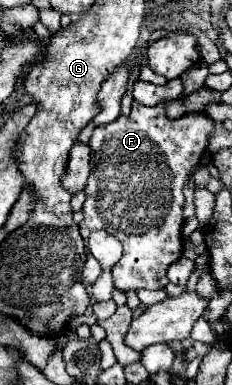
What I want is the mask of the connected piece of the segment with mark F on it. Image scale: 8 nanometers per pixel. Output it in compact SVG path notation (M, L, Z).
M134 100L128 116L118 116L110 124L102 124L92 134L92 156L90 156L90 178L84 188L86 204L82 208L84 220L80 222L80 234L87 246L92 230L106 230L124 246L124 254L112 268L114 286L118 290L160 290L168 284L166 268L182 256L182 208L184 208L184 184L188 182L190 170L202 160L208 148L208 136L214 130L214 120L204 112L186 112L172 120L166 116L166 102L156 106L144 106Z

